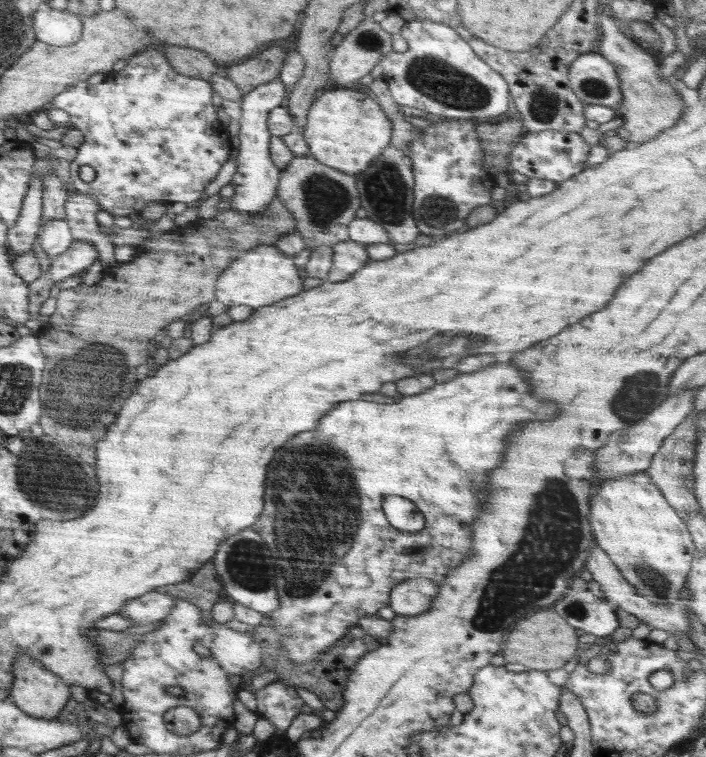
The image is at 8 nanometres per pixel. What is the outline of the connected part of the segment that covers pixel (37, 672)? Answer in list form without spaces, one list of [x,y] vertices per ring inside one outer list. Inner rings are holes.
[[[20,658],[16,662],[13,664],[16,678],[9,694],[10,699],[28,716],[54,721],[62,713],[62,708],[68,706],[70,699],[70,690],[66,688],[65,681],[57,673],[50,672],[40,660]]]

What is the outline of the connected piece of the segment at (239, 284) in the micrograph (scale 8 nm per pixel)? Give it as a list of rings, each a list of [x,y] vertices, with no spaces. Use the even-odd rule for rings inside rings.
[[[260,245],[250,249],[230,261],[230,265],[218,275],[216,300],[229,307],[245,304],[257,309],[294,296],[304,291],[304,282],[294,263],[293,255],[285,255],[275,245]]]

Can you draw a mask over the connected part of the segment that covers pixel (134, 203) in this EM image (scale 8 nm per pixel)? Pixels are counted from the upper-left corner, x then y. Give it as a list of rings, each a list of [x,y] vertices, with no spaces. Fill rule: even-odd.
[[[150,48],[132,55],[122,70],[114,73],[114,78],[97,85],[82,81],[56,95],[49,107],[68,112],[72,127],[84,135],[84,142],[77,148],[77,156],[70,162],[71,183],[76,191],[94,195],[102,211],[114,215],[114,218],[139,214],[152,202],[170,205],[202,200],[206,196],[206,186],[216,178],[232,149],[231,136],[219,108],[212,103],[212,94],[207,80],[174,71],[164,51]],[[84,164],[95,170],[95,179],[91,182],[83,182],[78,176],[78,170]]]

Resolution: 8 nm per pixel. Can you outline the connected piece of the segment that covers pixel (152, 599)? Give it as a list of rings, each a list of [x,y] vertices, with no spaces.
[[[158,591],[148,592],[144,596],[130,600],[126,606],[118,612],[130,619],[132,626],[150,624],[150,622],[162,621],[170,614],[170,610],[177,604],[172,595]]]

